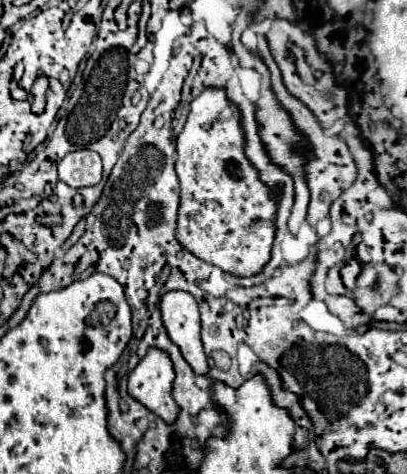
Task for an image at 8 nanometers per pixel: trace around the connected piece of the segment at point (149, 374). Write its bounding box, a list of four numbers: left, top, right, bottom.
[127,347,179,423]

